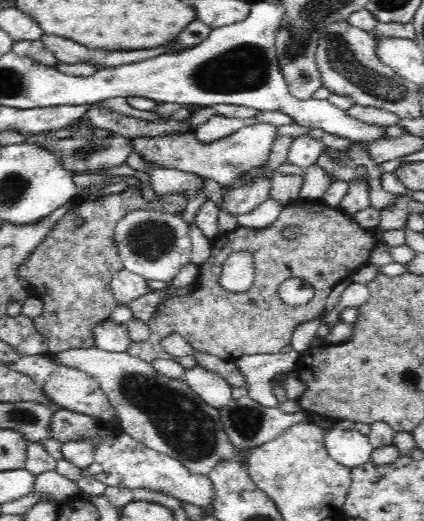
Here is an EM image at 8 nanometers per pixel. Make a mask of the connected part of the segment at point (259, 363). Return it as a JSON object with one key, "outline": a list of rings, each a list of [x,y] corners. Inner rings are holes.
{"outline":[[[292,350],[290,353],[260,353],[256,355],[242,355],[233,360],[238,371],[244,376],[250,399],[264,405],[264,407],[279,407],[273,393],[271,380],[274,375],[294,370],[301,352]]]}

